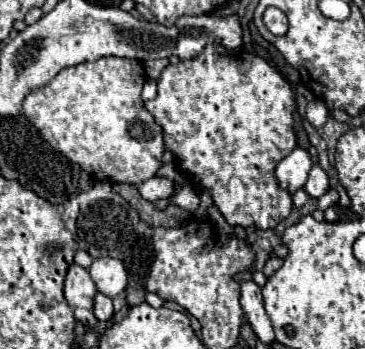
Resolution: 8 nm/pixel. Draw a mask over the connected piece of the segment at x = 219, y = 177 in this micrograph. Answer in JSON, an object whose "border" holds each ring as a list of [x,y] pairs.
{"border":[[[214,42],[212,46],[206,46],[206,50],[200,56],[196,56],[192,60],[182,60],[176,66],[172,66],[172,64],[166,66],[160,80],[158,80],[158,96],[154,100],[146,102],[146,110],[152,112],[156,122],[162,126],[166,148],[170,152],[174,152],[180,170],[186,172],[188,178],[194,184],[198,184],[200,188],[210,188],[214,204],[218,206],[218,210],[224,214],[224,218],[232,226],[248,228],[250,224],[254,224],[260,230],[268,230],[268,228],[274,228],[278,222],[282,222],[290,214],[290,208],[292,208],[291,195],[286,194],[282,188],[278,188],[278,184],[274,180],[274,168],[286,154],[290,154],[296,148],[296,134],[294,134],[294,120],[292,120],[292,112],[296,110],[296,102],[294,102],[294,94],[292,94],[290,84],[264,58],[250,54],[246,50],[228,50],[228,48],[222,48],[218,42]]]}

